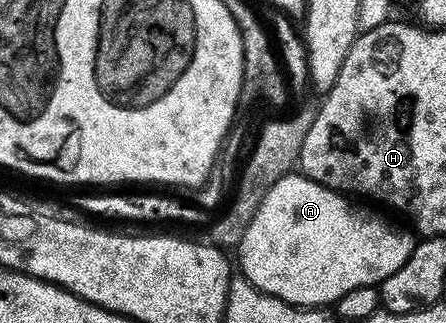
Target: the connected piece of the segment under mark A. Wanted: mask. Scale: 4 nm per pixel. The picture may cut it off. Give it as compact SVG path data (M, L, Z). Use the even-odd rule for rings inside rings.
M292 171L277 179L257 207L252 222L237 246L242 276L259 292L296 307L331 307L357 287L378 286L406 263L415 250L417 237L410 228L402 229L386 221L381 214L370 213L351 201L354 200L338 189L330 189L299 171Z

